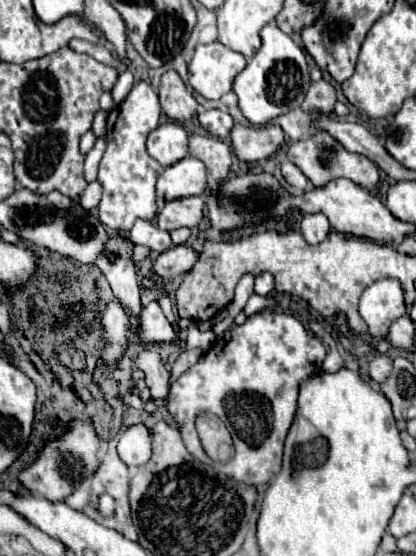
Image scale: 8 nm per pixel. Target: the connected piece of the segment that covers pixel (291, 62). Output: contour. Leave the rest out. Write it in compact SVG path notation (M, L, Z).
M275 21L261 29L261 39L263 45L257 55L233 81L233 91L239 97L239 109L253 125L265 125L275 117L297 109L309 91L309 69L303 49L287 33L283 33Z

